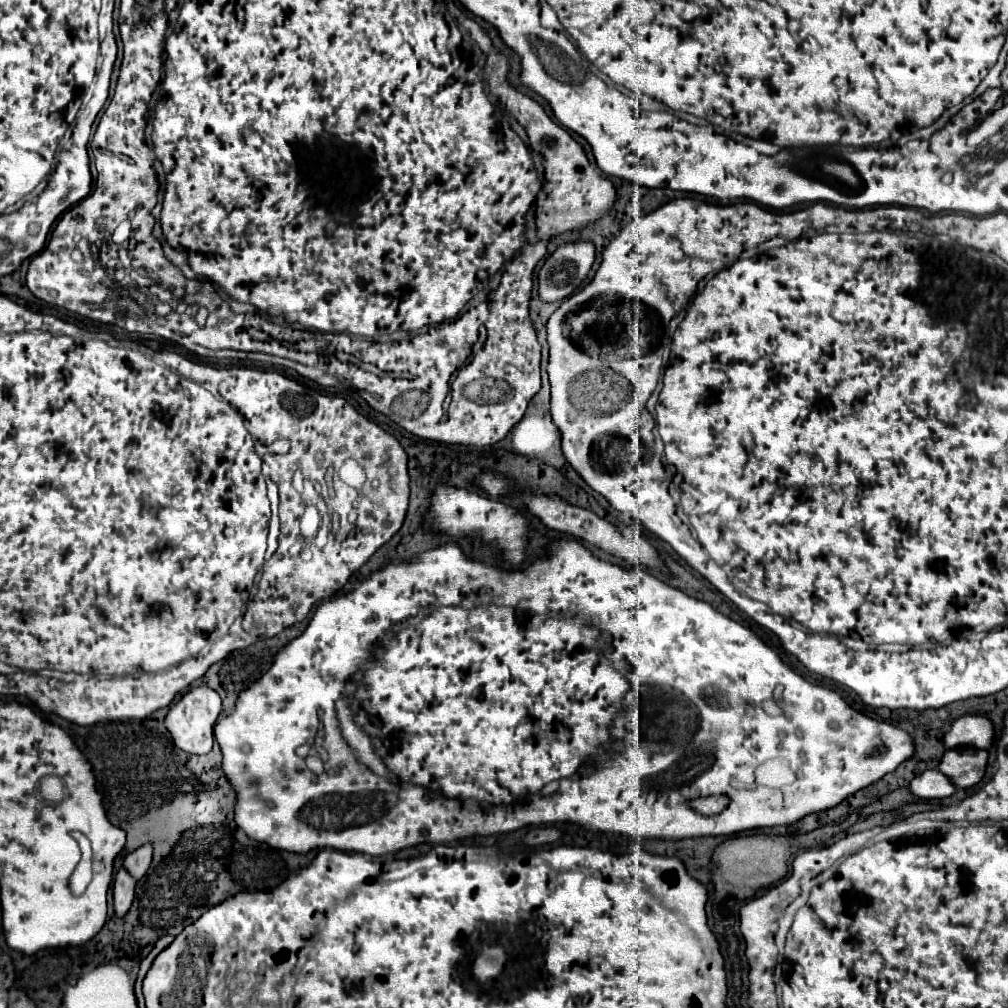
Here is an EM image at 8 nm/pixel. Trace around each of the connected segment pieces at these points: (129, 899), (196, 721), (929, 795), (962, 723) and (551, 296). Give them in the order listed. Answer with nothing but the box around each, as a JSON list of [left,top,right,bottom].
[[114,868,134,918],[164,686,220,754],[908,770,954,800],[942,716,994,750],[538,242,594,302]]

